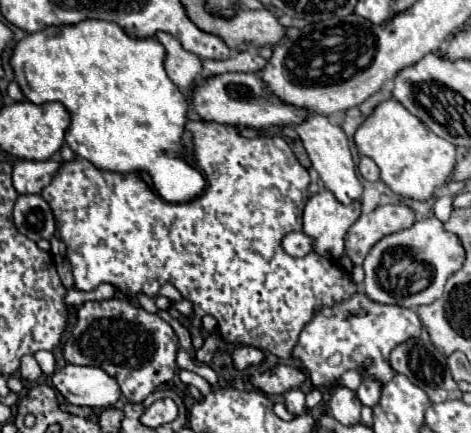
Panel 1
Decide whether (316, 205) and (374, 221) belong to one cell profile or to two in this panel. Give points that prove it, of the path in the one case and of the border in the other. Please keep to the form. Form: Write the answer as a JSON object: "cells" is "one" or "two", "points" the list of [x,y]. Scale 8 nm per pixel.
{"cells":"two","points":[[344,255],[345,234],[347,233],[347,230],[359,219],[359,216],[362,214]]}

